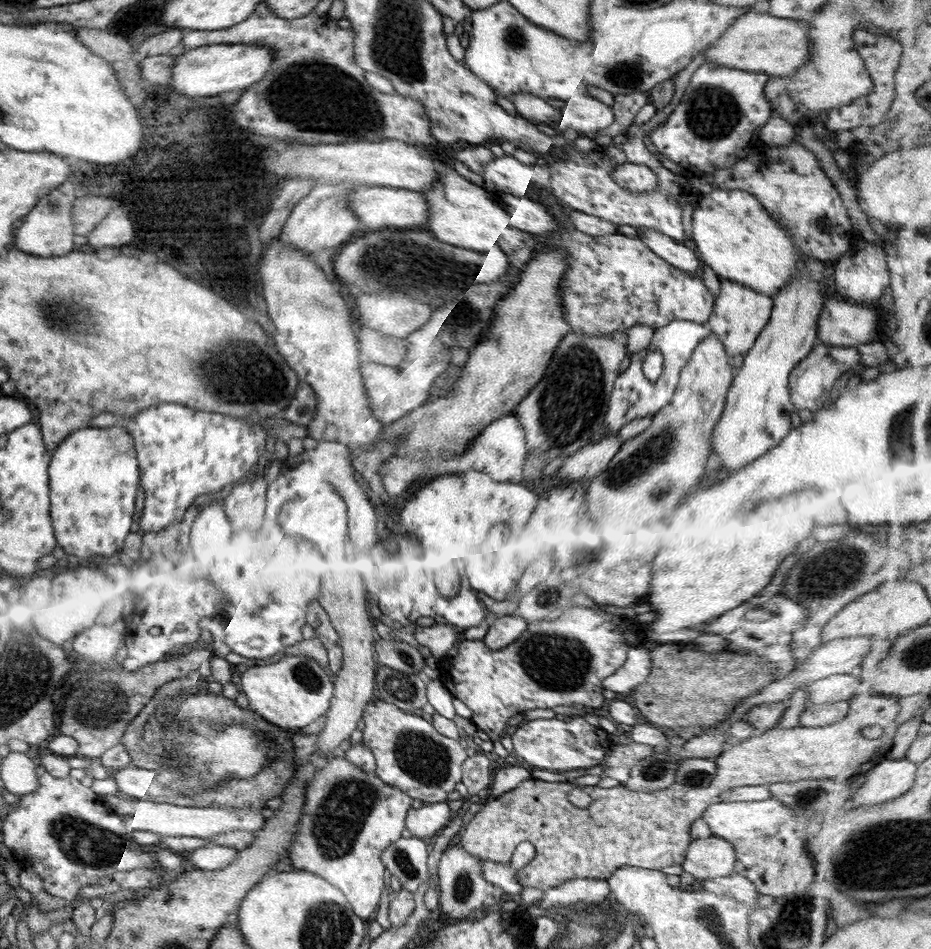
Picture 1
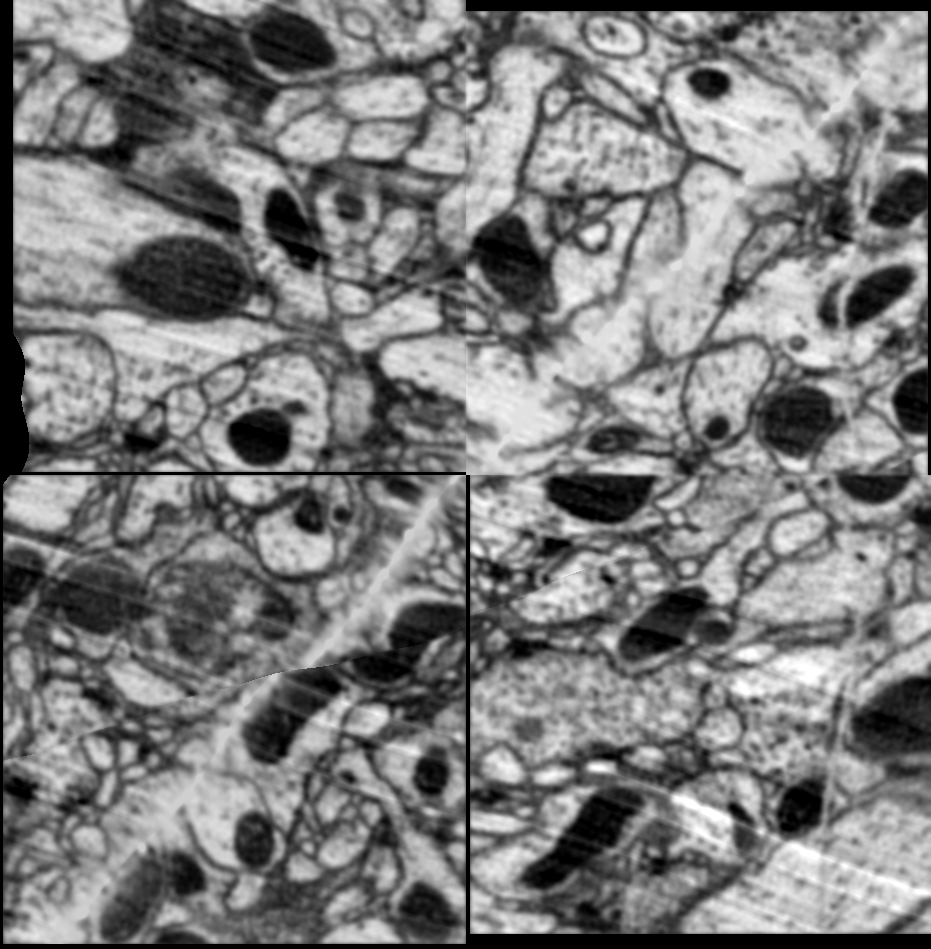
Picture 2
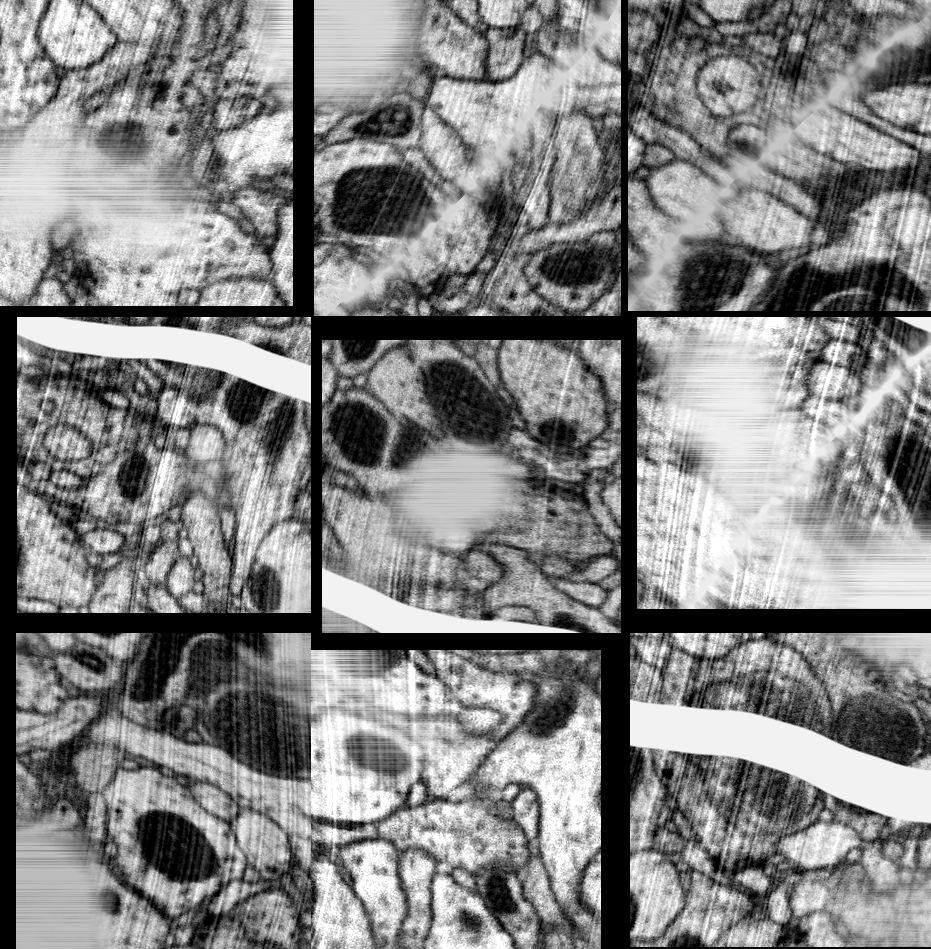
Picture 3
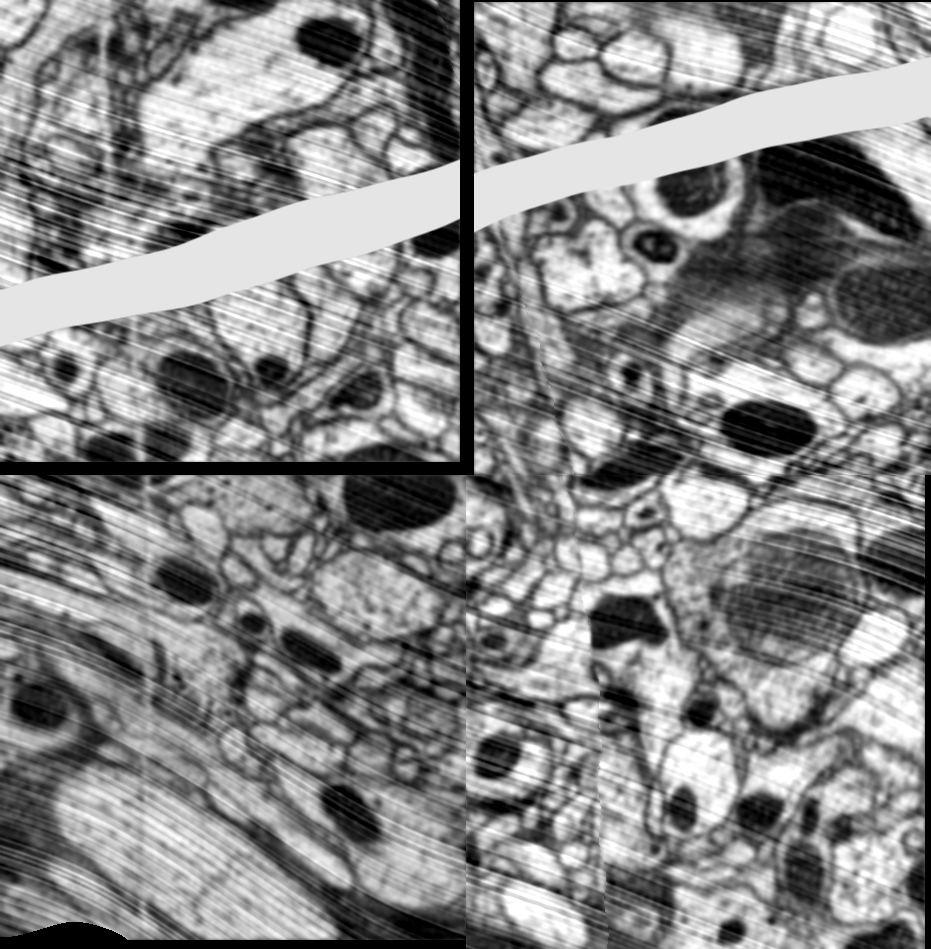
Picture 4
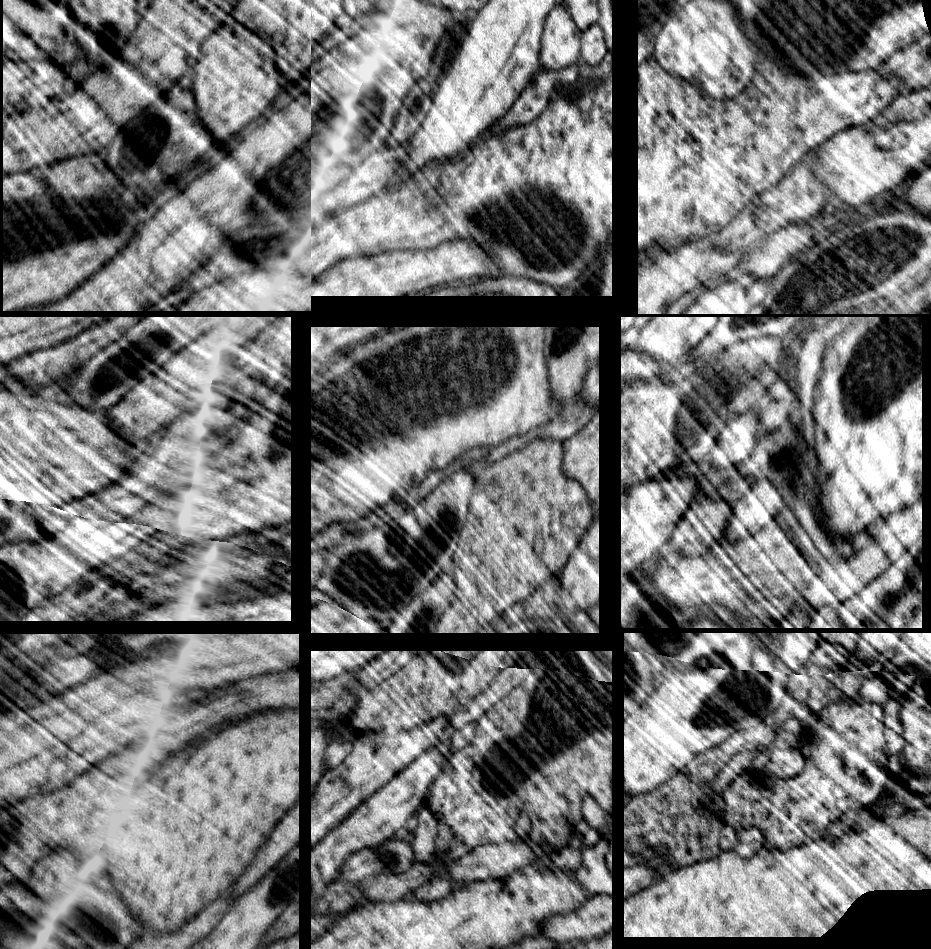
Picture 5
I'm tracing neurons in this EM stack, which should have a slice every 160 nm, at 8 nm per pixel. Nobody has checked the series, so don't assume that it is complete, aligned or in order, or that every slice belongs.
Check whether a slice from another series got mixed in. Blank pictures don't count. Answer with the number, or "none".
5

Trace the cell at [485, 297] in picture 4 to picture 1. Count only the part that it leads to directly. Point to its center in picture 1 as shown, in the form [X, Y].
[676, 344]

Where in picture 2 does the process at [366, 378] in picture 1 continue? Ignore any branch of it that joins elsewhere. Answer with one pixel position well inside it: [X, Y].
[348, 299]

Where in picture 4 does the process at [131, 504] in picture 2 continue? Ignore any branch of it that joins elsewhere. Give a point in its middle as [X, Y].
[883, 441]

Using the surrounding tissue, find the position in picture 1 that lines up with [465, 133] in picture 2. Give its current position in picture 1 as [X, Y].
[497, 254]

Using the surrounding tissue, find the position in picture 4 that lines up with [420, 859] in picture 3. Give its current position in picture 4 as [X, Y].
[370, 130]

